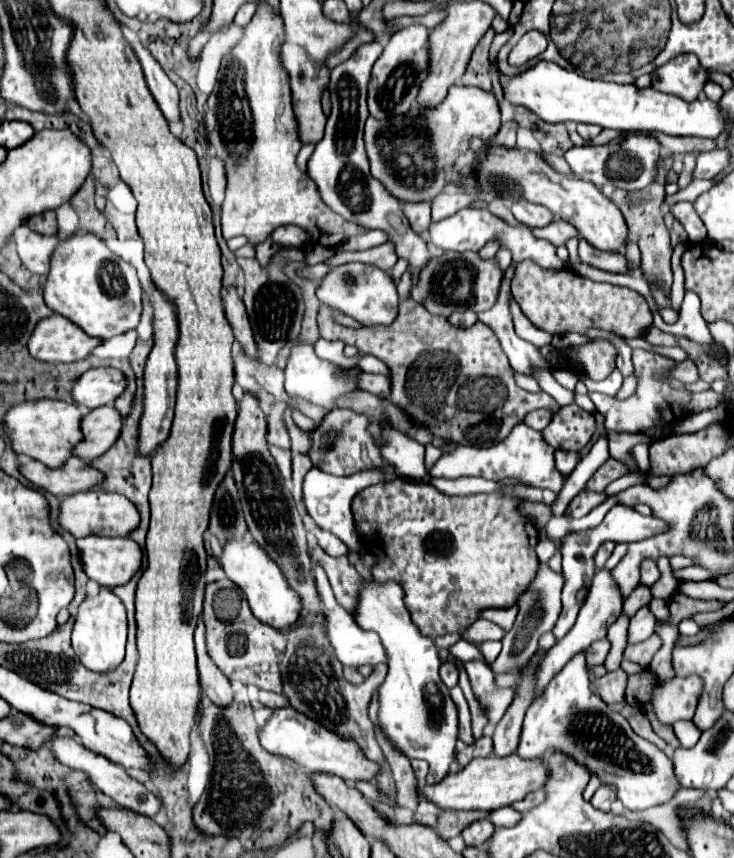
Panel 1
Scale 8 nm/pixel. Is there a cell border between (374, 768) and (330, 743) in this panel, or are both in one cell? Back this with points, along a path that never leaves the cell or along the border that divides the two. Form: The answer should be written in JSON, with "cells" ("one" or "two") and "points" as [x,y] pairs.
{"cells":"one","points":[[352,760]]}

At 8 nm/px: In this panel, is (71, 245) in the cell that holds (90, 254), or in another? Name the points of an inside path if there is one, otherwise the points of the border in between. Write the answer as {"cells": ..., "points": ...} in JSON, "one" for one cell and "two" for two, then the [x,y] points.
{"cells":"one","points":[[91,260]]}

